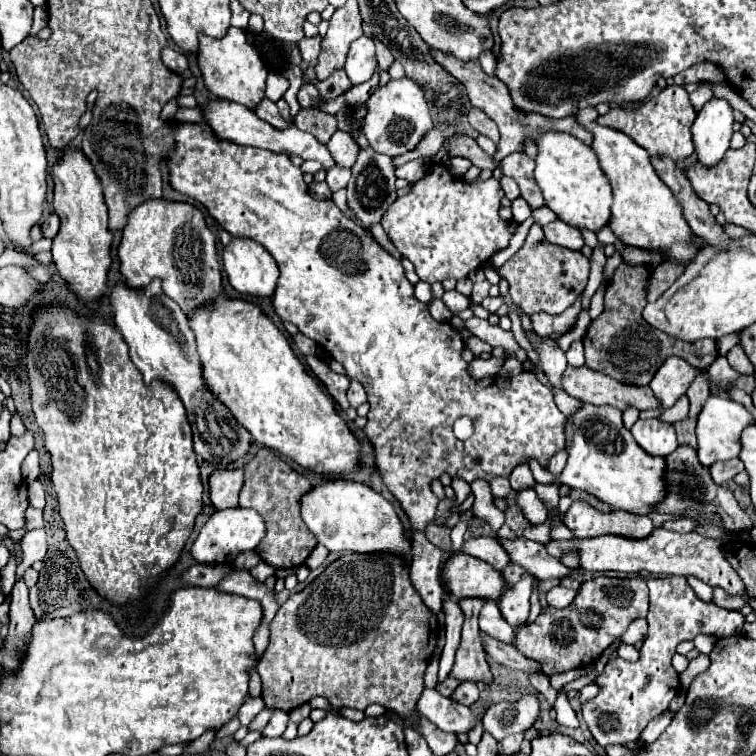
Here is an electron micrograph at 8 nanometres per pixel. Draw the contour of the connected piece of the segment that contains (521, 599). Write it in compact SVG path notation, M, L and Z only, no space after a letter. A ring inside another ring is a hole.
M523 574L523 578L513 588L509 588L503 594L503 598L499 600L501 614L511 626L523 624L527 620L527 616L529 616L529 598L531 598L533 588L535 588L537 582L539 580L533 574Z

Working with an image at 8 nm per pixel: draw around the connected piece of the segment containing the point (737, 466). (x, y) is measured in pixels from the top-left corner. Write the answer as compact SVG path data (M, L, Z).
M739 458L727 460L727 462L717 462L711 466L711 476L717 484L725 484L729 480L733 480L735 474L739 474L743 470L743 462Z

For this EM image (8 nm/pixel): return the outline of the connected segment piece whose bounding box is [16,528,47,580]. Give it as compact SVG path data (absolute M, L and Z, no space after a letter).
M43 528L29 530L19 544L21 544L23 560L19 562L19 566L16 568L16 580L19 579L19 576L23 576L23 572L27 568L31 568L33 562L45 558L45 554L47 554L47 534L45 534Z

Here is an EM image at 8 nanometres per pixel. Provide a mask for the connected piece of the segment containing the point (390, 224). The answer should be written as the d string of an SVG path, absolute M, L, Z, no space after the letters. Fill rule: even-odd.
M425 174L407 196L397 198L387 208L381 220L395 248L411 260L417 276L429 284L447 278L467 278L471 270L477 270L497 250L507 248L517 226L515 222L499 220L503 190L495 178L465 182L453 176L453 194L445 192L445 178L445 174Z

